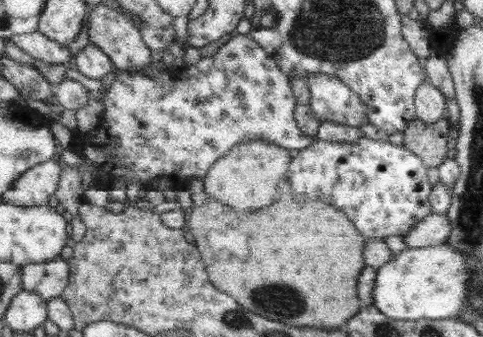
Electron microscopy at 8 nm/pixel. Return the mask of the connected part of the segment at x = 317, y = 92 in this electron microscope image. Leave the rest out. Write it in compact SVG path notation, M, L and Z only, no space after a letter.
M316 73L308 76L307 83L311 90L310 106L315 110L316 117L324 122L335 122L340 125L346 125L359 128L361 125L368 124L367 106L364 105L364 99L354 93L348 85L340 80L340 77Z

